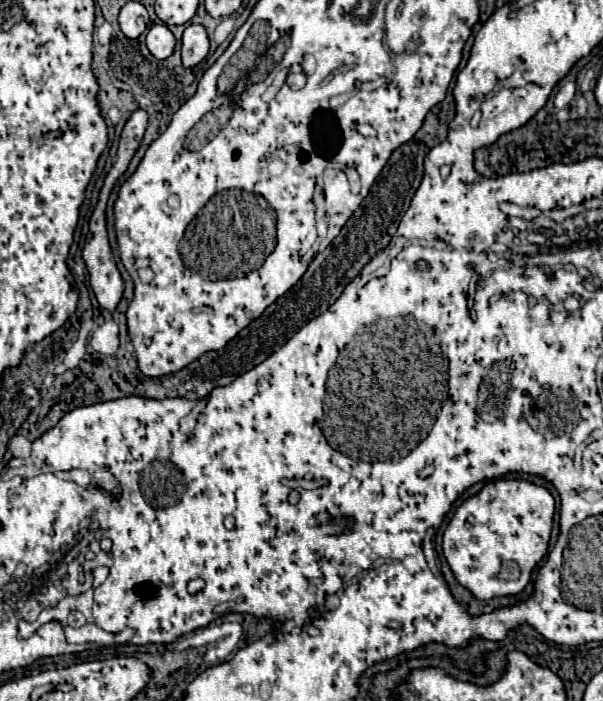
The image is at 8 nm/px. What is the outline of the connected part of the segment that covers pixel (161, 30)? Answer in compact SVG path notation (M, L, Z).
M165 24L151 26L147 32L147 48L157 60L165 60L173 54L175 36L171 34L171 30Z

